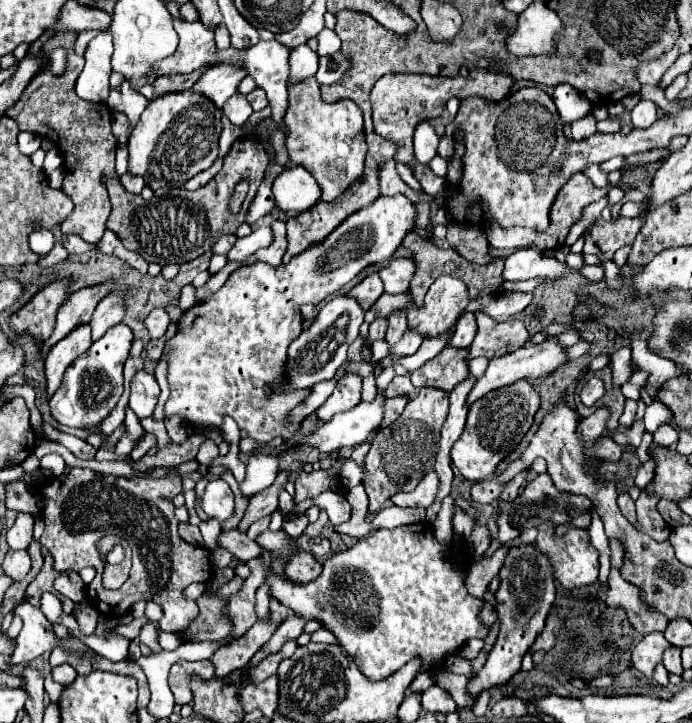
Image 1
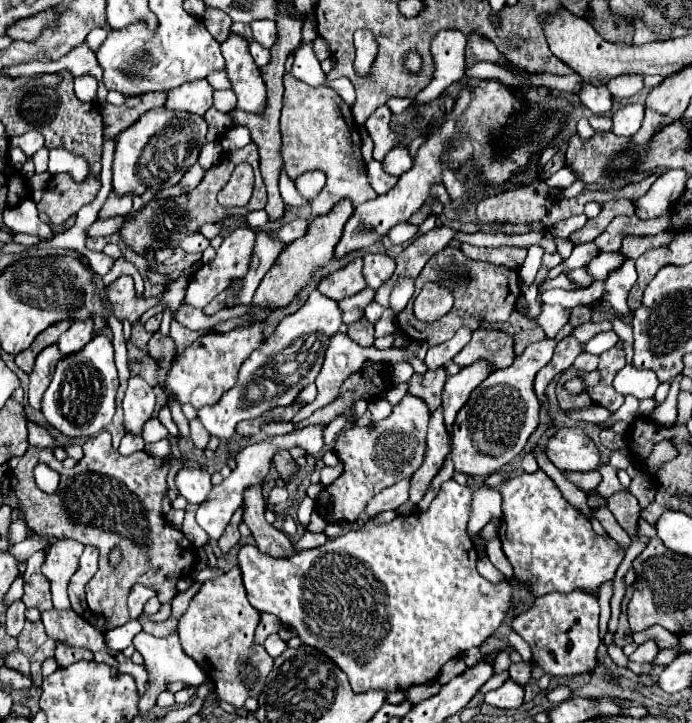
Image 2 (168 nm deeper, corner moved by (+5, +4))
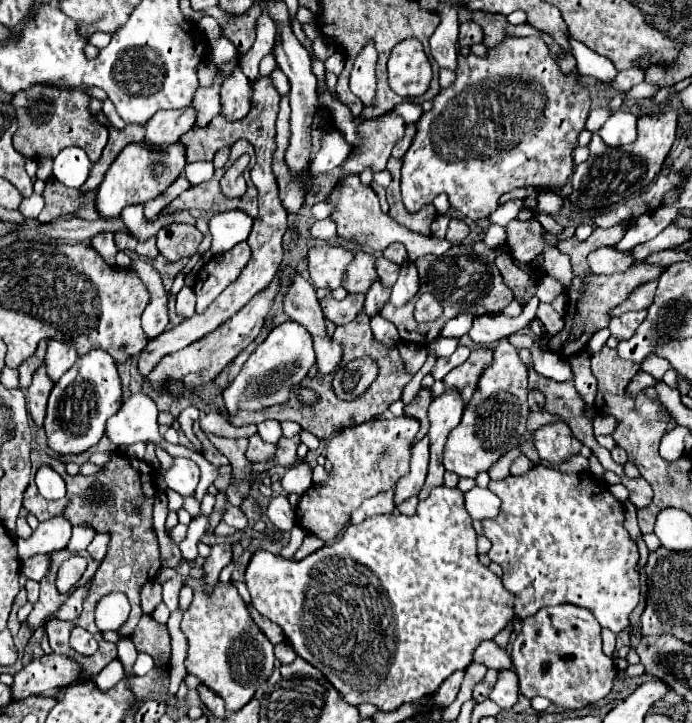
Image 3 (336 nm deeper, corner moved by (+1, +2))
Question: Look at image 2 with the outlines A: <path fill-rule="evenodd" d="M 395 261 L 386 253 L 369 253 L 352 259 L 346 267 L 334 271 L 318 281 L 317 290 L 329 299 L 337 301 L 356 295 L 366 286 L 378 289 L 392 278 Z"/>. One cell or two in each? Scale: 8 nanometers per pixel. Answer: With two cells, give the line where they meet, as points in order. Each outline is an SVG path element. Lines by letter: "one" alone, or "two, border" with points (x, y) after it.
A: two, border (361, 258), (361, 274), (366, 285)

